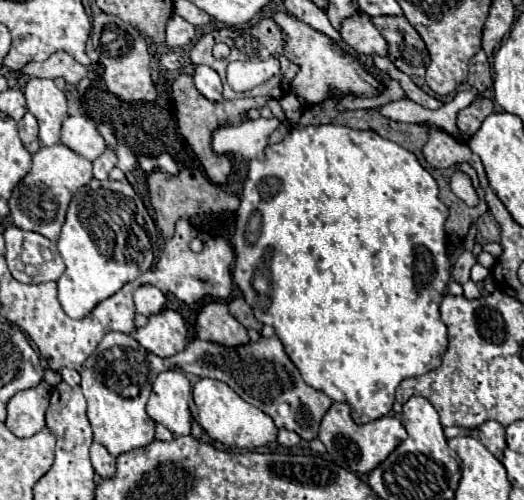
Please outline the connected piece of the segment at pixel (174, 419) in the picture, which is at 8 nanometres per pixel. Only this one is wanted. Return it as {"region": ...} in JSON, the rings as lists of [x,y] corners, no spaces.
{"region":[[[164,371],[152,383],[152,393],[148,399],[148,415],[170,429],[174,435],[190,435],[192,415],[190,415],[190,383],[182,371]]]}

